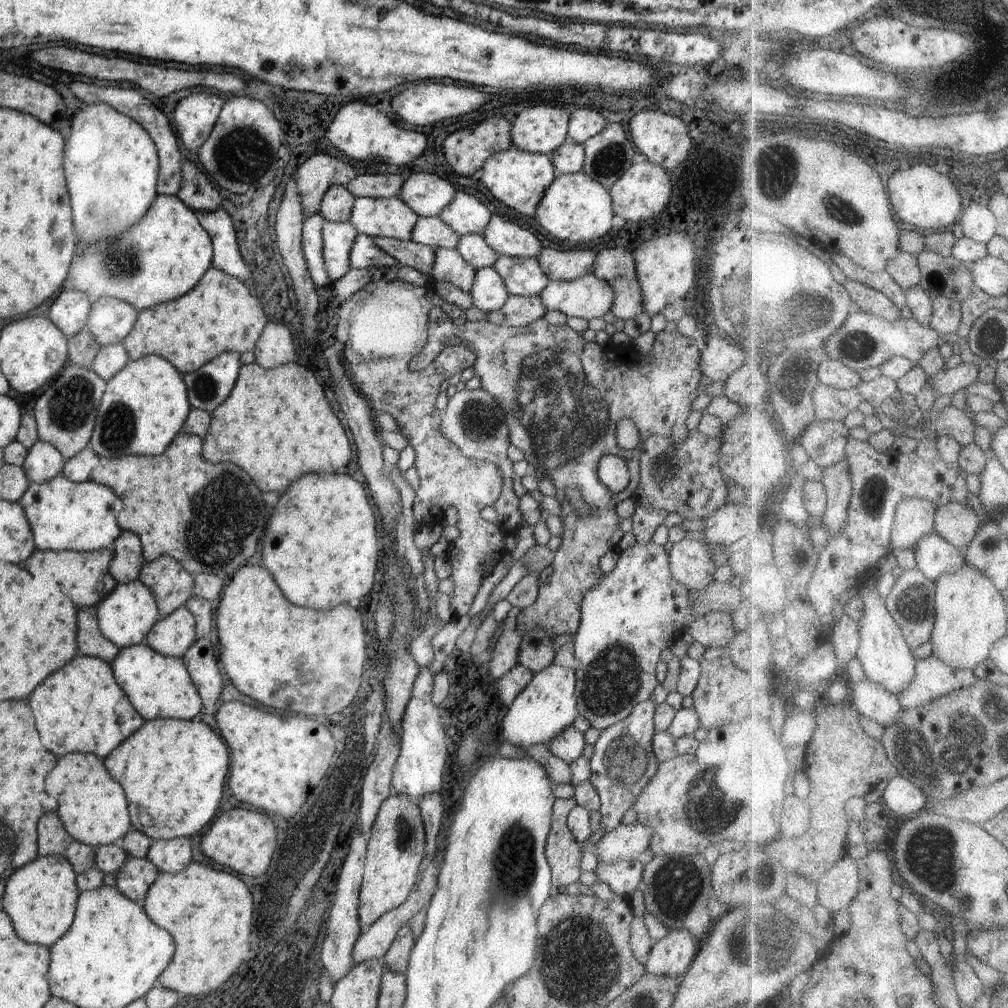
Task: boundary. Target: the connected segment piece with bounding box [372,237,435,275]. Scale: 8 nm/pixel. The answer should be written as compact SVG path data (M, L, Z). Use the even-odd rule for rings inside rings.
M372 237L372 240L374 245L387 252L399 264L415 268L422 274L430 275L430 270L434 266L434 247L421 245L412 240L401 241L388 237Z

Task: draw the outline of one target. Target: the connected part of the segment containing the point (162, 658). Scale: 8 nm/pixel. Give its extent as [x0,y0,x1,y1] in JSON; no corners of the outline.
[111,642,204,720]

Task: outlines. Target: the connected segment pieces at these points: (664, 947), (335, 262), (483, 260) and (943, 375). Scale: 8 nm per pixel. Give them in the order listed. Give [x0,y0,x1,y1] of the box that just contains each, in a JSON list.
[[645,930,700,978],[322,221,359,283],[455,233,499,269],[931,362,982,396]]

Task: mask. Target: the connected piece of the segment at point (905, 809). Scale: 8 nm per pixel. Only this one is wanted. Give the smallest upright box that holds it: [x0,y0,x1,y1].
[882,775,930,816]

